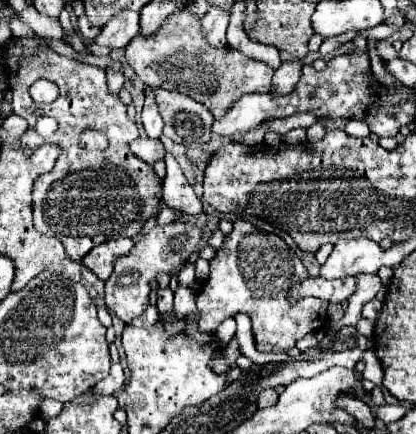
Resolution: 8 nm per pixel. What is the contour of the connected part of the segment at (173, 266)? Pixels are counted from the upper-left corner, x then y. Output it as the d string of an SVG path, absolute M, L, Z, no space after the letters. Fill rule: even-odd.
M170 222L170 224L156 224L146 236L142 236L128 256L122 256L114 264L112 276L106 280L106 306L116 312L116 316L130 324L136 316L140 316L148 308L148 296L152 292L152 282L158 280L160 274L178 276L180 268L190 262L190 258L198 252L204 240L204 230L192 222Z

